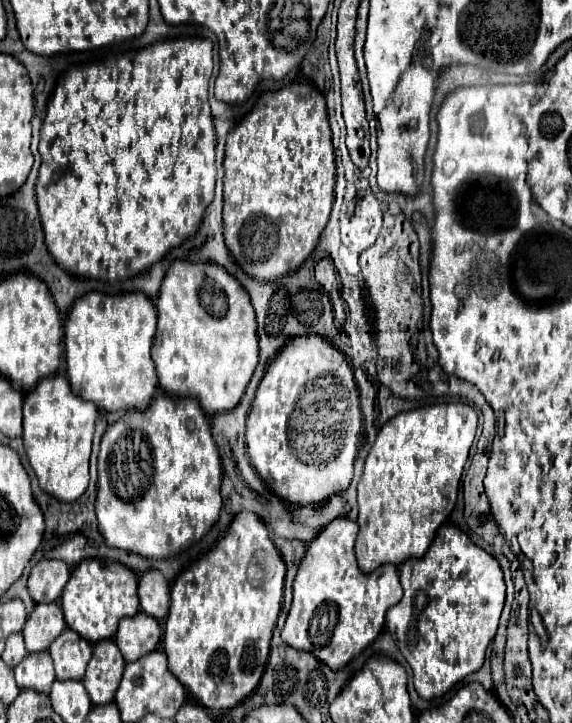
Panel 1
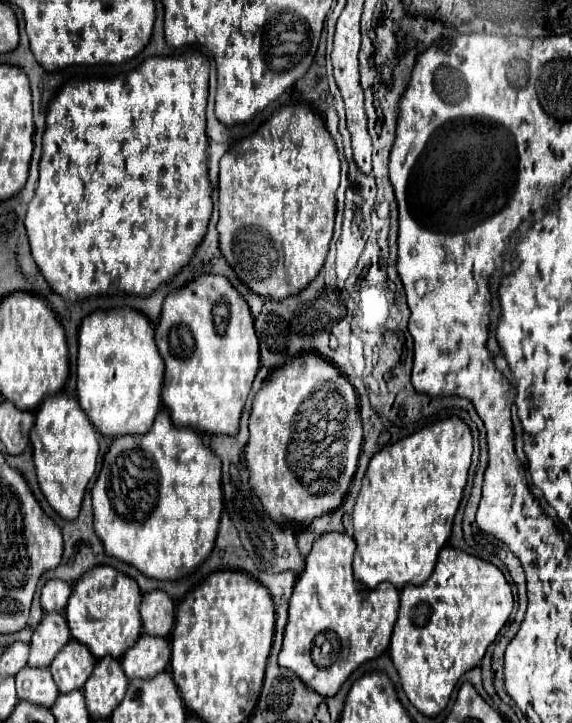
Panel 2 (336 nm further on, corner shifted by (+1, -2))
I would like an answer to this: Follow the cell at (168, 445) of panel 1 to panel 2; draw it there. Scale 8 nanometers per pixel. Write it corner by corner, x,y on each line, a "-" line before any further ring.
161,411
145,435
117,437
93,485
95,533
107,555
137,567
145,577
159,581
177,581
199,567
213,551
219,517
223,509
221,463
191,427
175,427
169,413

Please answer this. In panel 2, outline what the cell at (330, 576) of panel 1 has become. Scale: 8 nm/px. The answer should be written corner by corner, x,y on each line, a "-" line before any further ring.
325,533
315,539
303,575
299,575
291,601
289,621
285,627
283,647
279,653
279,665
291,669
309,689
323,697
335,697
347,677
365,661
383,655
391,641
391,629
399,611
399,591
391,583
383,583
377,589
367,589
353,577
353,555
355,539
345,533

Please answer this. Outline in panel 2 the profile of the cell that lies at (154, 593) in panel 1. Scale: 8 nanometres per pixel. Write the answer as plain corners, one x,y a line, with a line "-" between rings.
151,591
141,601
143,631
155,637
169,637
175,623
175,603
165,591

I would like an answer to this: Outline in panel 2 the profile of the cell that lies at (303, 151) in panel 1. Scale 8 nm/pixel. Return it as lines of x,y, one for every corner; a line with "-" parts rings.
301,103
285,105
251,137
231,147
219,173
219,245
241,283
253,293
283,301
303,291
321,271
335,225
335,191
339,187
339,155
325,121

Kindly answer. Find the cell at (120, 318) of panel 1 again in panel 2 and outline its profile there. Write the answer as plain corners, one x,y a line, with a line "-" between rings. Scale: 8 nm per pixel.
135,309
95,311
79,329
77,397
93,427
107,435
143,435
161,407
163,359
153,339
153,325

